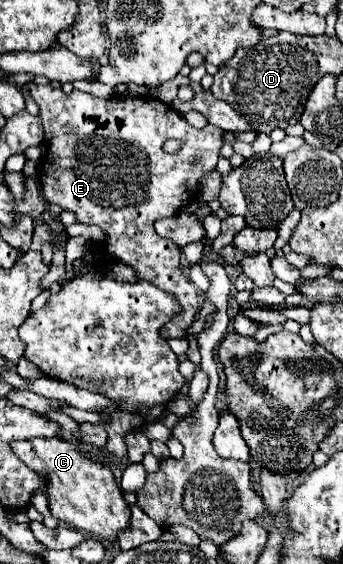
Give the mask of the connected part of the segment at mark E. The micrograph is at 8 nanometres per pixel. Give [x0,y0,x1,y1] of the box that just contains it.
[25,82,225,332]

